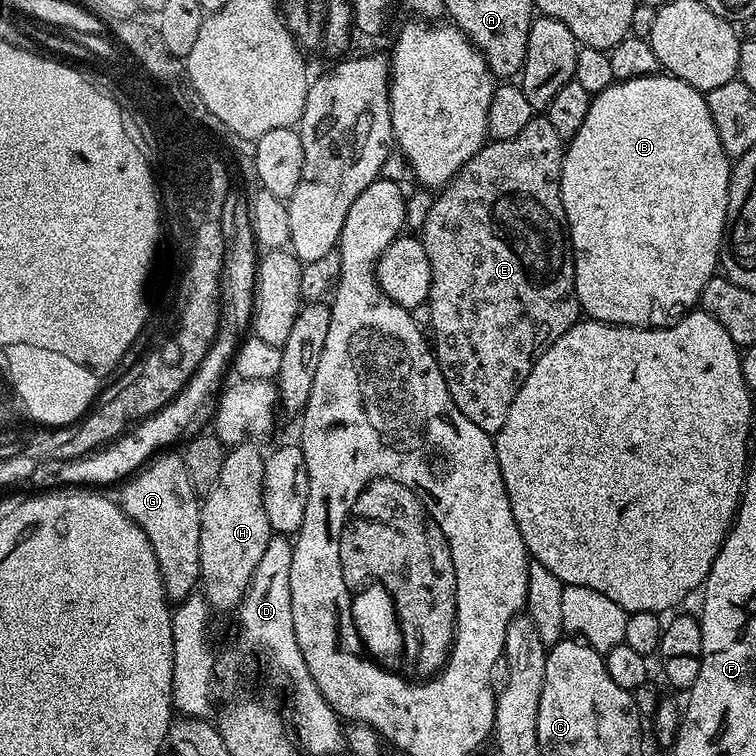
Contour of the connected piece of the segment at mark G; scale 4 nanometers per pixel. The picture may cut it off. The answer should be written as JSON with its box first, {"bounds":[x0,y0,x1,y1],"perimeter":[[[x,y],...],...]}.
{"bounds":[118,454,202,602],"perimeter":[[[160,454],[155,457],[145,467],[143,470],[137,471],[135,475],[131,477],[123,485],[124,493],[121,494],[121,496],[118,496],[119,503],[122,505],[123,510],[127,516],[129,516],[132,521],[140,529],[144,531],[146,534],[146,538],[150,542],[150,546],[154,550],[154,554],[156,555],[156,561],[158,562],[158,566],[160,567],[160,573],[162,574],[162,582],[164,583],[164,595],[168,597],[169,601],[172,602],[179,602],[181,600],[184,600],[190,595],[193,595],[197,591],[198,585],[201,583],[200,579],[200,510],[202,507],[201,501],[198,499],[196,500],[196,492],[194,489],[194,481],[190,477],[188,477],[188,471],[186,470],[186,466],[184,465],[184,458],[183,455],[176,454],[176,456],[164,456],[168,454]]]}

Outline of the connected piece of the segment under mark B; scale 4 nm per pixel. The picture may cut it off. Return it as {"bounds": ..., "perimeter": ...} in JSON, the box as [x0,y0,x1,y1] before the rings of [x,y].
{"bounds":[560,74,732,328],"perimeter":[[[653,74],[613,82],[606,90],[595,93],[590,110],[586,110],[586,118],[582,118],[582,126],[578,126],[578,134],[567,141],[560,171],[564,219],[572,261],[576,267],[577,298],[582,302],[604,300],[604,304],[597,306],[595,315],[602,318],[605,324],[629,324],[632,328],[668,328],[671,324],[677,324],[699,305],[702,290],[720,263],[720,243],[724,241],[731,177],[732,164],[722,150],[722,142],[718,142],[718,130],[714,130],[714,118],[710,118],[705,93],[694,86],[682,82],[676,76]]]}

